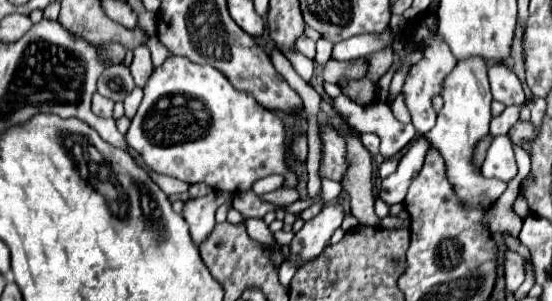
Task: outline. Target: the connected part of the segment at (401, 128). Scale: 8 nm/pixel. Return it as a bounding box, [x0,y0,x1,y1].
[333,94,417,158]

